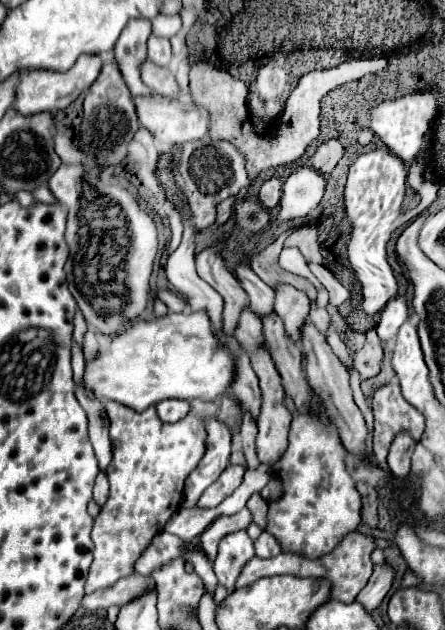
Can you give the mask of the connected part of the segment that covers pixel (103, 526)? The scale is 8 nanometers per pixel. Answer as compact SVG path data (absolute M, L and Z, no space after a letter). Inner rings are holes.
M105 401L105 411L111 423L109 437L113 449L113 459L107 467L111 493L93 523L91 539L95 549L85 593L93 593L99 587L117 583L121 577L133 575L135 561L179 509L183 483L205 453L203 419L205 415L215 417L215 403L191 401L191 413L179 423L163 423L157 417L155 407L137 413L117 401Z

